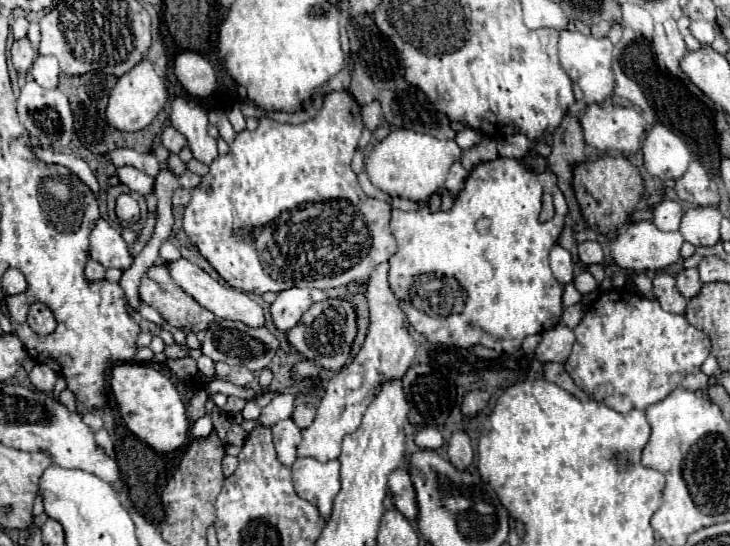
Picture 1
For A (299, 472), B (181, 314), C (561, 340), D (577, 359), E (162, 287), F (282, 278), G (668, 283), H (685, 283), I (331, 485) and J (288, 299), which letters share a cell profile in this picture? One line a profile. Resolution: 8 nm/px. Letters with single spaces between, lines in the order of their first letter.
A I
B E
C
D
F
G
H
J

